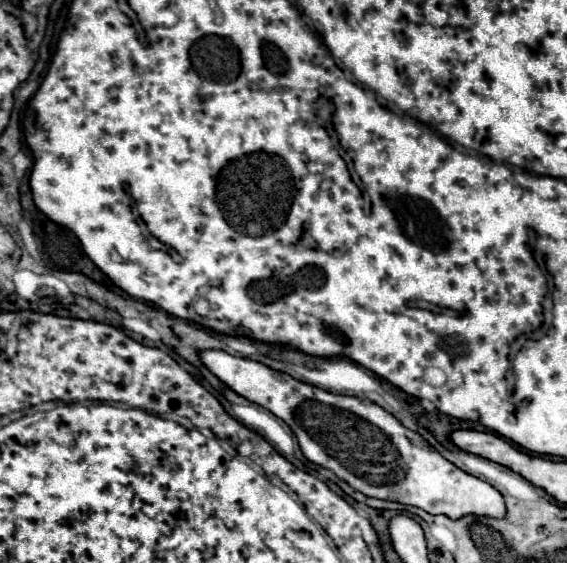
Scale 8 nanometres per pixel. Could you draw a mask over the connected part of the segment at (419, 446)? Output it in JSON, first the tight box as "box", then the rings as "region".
{"box":[201,351,507,519],"region":[[[201,351],[201,359],[235,393],[283,419],[309,461],[331,469],[363,495],[413,505],[431,515],[447,515],[449,519],[461,519],[465,515],[503,519],[507,515],[505,499],[495,487],[449,463],[419,433],[403,427],[379,405],[323,391],[287,373],[273,371],[263,363],[233,357],[225,351]]]}

